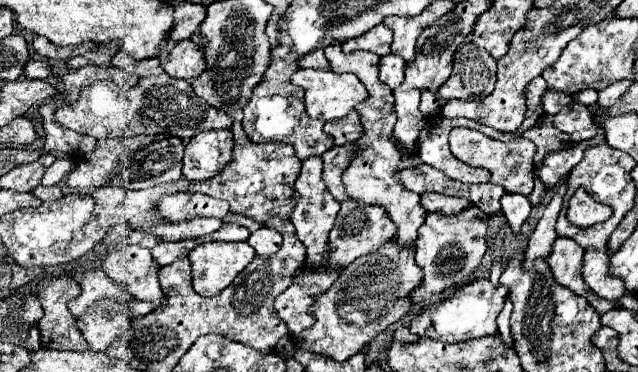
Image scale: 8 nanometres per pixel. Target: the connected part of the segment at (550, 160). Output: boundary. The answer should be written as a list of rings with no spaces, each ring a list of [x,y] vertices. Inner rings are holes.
[[[600,132],[598,136],[594,136],[592,140],[588,142],[582,142],[582,144],[576,144],[568,150],[562,150],[562,152],[554,152],[554,154],[548,154],[544,158],[544,164],[540,166],[540,180],[546,184],[546,188],[552,188],[562,176],[570,174],[570,170],[582,160],[584,156],[584,150],[588,146],[596,146],[604,140],[604,132]]]

